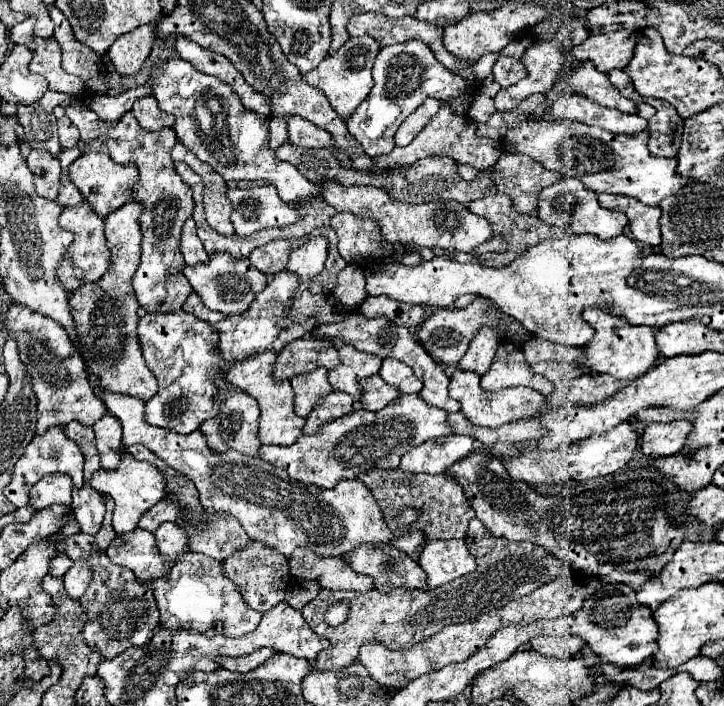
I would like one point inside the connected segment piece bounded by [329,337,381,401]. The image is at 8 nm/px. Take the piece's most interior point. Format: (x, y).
(355, 365)

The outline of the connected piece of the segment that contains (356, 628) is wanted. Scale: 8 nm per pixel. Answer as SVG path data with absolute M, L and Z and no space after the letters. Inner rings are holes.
M479 519L469 521L465 543L477 559L477 571L459 577L439 589L393 589L389 593L321 589L319 595L303 607L303 619L319 637L329 639L331 645L321 651L321 655L317 655L317 661L313 661L311 667L319 671L339 671L341 667L349 667L357 661L359 647L369 641L379 641L385 647L391 647L391 651L413 647L415 643L441 631L445 625L473 621L477 615L481 615L481 611L487 611L489 607L503 607L511 599L529 595L537 587L549 583L549 579L555 579L559 575L559 569L563 567L563 563L551 553L545 553L543 547L527 541L509 541L505 537L491 535ZM335 603L349 605L349 619L337 627L331 627L325 623L323 617L327 609Z

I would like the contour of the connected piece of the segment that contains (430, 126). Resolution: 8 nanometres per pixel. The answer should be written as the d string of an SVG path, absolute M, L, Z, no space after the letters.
M443 103L439 113L425 125L425 129L407 147L395 147L389 155L375 157L373 171L381 173L383 169L411 165L417 159L433 157L433 155L447 155L447 157L453 157L461 165L471 165L475 169L487 169L487 167L491 167L501 157L503 151L501 151L501 145L497 141L487 139L487 137L479 137L475 131L477 131L477 123L475 121L471 121L467 117L453 115L453 111Z

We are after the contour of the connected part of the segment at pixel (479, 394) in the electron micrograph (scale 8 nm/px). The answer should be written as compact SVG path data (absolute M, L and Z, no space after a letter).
M455 369L451 375L449 383L449 397L457 399L461 403L463 415L473 423L473 425L483 425L483 427L499 427L503 423L519 421L519 419L529 419L531 415L537 415L541 407L545 405L545 397L541 397L537 391L529 387L511 387L511 389L501 389L497 393L483 391L479 387L479 373L475 371L465 371L465 369Z

